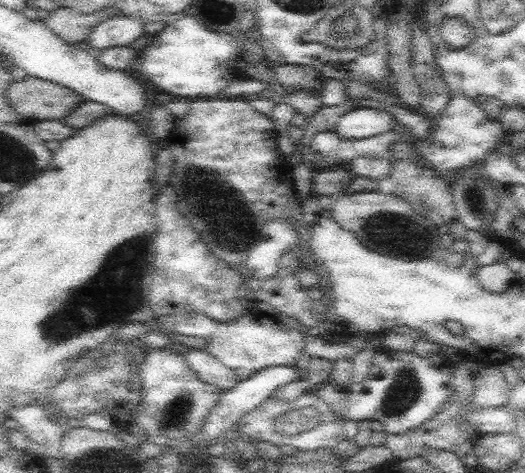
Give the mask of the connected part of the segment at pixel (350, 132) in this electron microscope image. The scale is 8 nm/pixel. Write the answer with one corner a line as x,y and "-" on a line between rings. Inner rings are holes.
360,107
339,115
335,131
343,139
359,140
392,130
395,116
387,110

